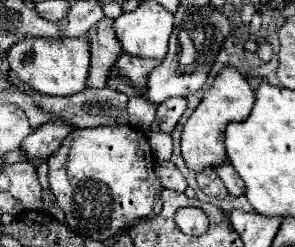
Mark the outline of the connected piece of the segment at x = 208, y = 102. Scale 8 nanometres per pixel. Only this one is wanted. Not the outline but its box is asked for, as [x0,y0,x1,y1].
[180,66,254,172]

